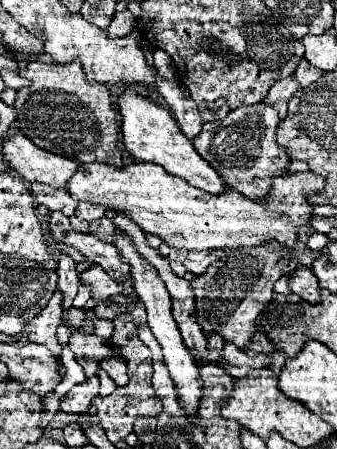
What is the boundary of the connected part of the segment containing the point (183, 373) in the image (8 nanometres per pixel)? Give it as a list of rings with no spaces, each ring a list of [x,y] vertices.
[[[116,231],[116,241],[114,245],[120,249],[122,257],[126,259],[126,263],[130,265],[130,271],[134,275],[134,289],[140,297],[140,301],[144,303],[146,307],[146,313],[148,313],[148,325],[154,333],[154,337],[158,339],[162,351],[164,351],[164,363],[168,367],[168,373],[174,381],[174,387],[176,387],[176,395],[178,395],[178,401],[182,403],[182,409],[184,409],[184,415],[188,419],[194,419],[198,417],[198,403],[200,403],[200,397],[202,397],[202,377],[200,377],[200,363],[190,355],[190,351],[186,351],[186,345],[182,343],[182,335],[178,331],[178,325],[172,317],[172,309],[170,309],[170,295],[162,283],[162,279],[158,277],[158,271],[132,247],[130,239],[122,233],[122,231]]]

